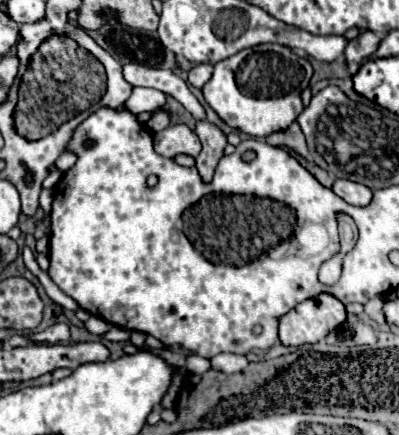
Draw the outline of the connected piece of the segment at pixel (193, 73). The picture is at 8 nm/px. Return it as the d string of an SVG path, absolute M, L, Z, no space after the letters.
M198 64L198 66L194 66L194 68L188 72L188 80L186 80L186 82L188 82L190 86L194 86L194 88L202 88L202 86L210 80L212 70L214 70L212 64Z

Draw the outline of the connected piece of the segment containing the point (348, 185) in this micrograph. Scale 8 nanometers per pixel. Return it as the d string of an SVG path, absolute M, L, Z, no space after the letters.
M340 178L334 180L332 192L338 194L348 204L354 204L354 206L366 206L372 200L372 192L364 184L350 182L350 180L340 180Z

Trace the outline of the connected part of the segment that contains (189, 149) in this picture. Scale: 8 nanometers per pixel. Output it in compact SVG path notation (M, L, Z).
M172 124L162 132L154 134L154 148L158 154L166 158L174 158L178 154L198 156L200 154L200 138L186 124Z

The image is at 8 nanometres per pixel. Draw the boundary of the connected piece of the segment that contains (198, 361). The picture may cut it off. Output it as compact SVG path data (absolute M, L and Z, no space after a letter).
M190 353L186 359L186 370L191 374L200 375L211 368L209 359Z

